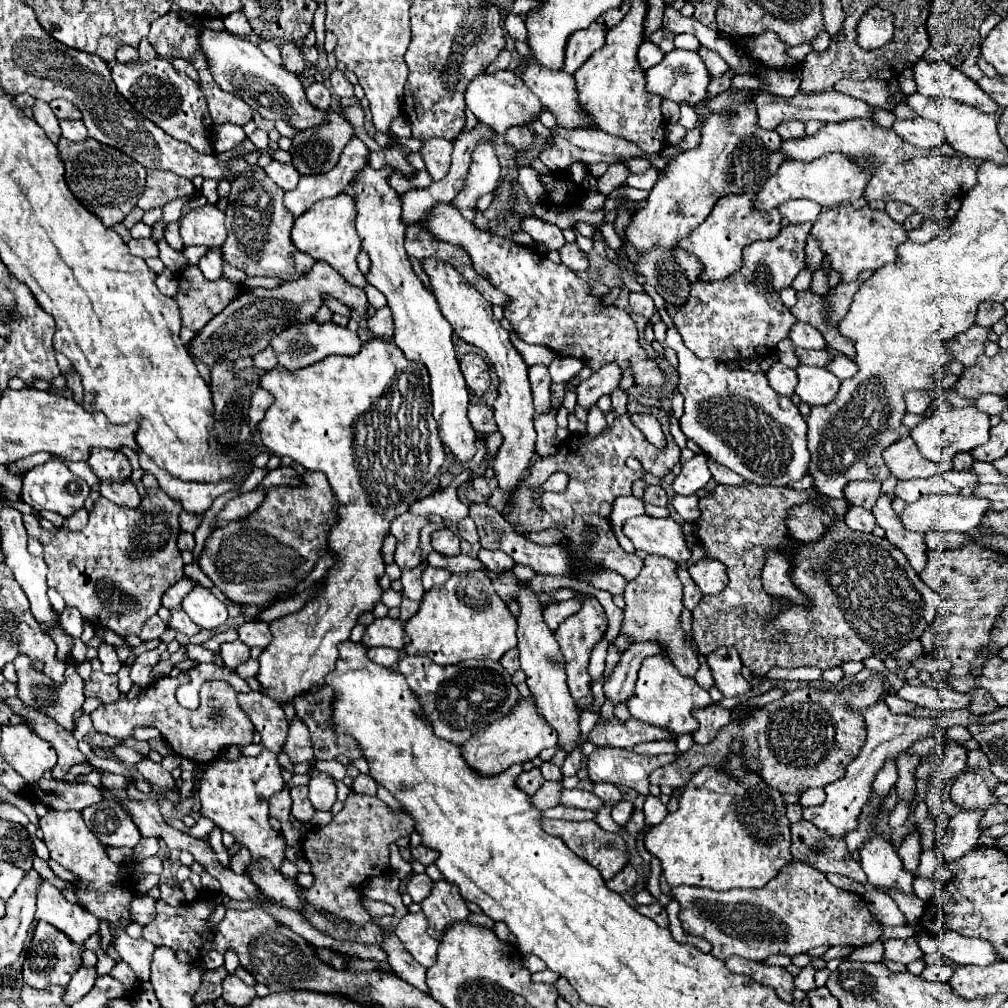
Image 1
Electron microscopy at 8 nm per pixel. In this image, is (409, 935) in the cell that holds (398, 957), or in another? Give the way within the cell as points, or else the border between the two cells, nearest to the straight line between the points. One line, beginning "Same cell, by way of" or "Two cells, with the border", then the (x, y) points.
Two cells, with the border (394, 932), (394, 937), (401, 940), (405, 948), (413, 955), (413, 958), (427, 969)

